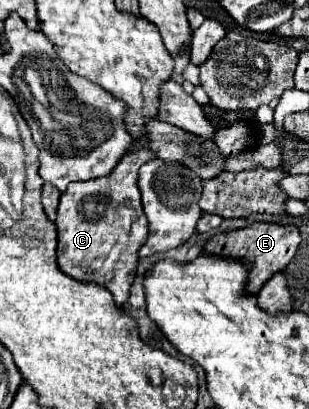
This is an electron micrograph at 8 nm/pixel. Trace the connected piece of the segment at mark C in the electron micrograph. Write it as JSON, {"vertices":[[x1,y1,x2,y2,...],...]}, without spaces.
{"vertices":[[148,149,126,153,120,165,108,175,92,181,72,183,60,197,56,231,58,231,58,265,72,279,98,283,106,287,114,303,124,307,130,287,136,279,138,251,148,239,148,221,136,187,138,167,156,155]]}

